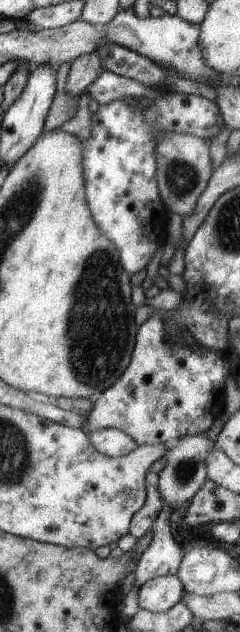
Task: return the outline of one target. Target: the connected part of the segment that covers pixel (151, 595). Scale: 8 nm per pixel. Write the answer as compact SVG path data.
M176 575L154 577L139 586L137 604L145 611L161 613L180 601L183 592Z

